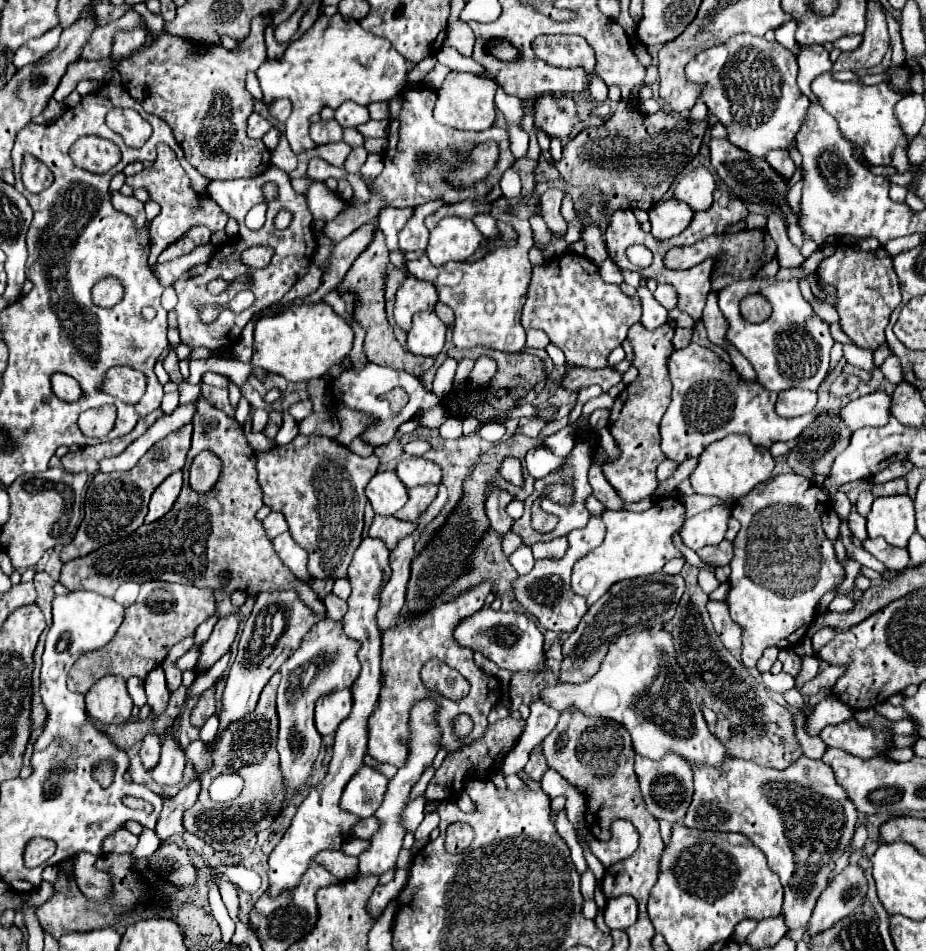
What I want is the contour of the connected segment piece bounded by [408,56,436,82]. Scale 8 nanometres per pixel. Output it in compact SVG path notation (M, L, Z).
M434 56L422 60L420 64L416 64L416 66L412 68L412 72L408 74L408 80L410 80L410 82L422 82L424 76L434 68L434 64L436 64L436 58L434 58Z

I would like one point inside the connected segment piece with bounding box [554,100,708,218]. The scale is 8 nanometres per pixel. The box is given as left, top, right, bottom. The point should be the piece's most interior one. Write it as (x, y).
(633, 158)

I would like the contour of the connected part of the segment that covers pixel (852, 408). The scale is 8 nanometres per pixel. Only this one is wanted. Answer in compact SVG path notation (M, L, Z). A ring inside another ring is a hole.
M878 390L852 400L840 410L840 418L850 426L850 430L874 426L880 428L890 416L890 394Z

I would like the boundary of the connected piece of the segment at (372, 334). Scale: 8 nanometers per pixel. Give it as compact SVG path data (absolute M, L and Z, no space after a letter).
M378 232L372 244L358 256L358 260L352 264L348 274L344 276L342 284L338 284L340 294L348 294L354 300L354 318L366 328L366 340L364 340L364 354L368 362L380 364L380 366L390 366L390 368L400 368L416 378L420 378L424 372L428 372L434 364L434 358L422 358L406 352L400 342L396 340L392 326L386 320L384 312L384 284L388 280L388 248L384 242L384 234Z

